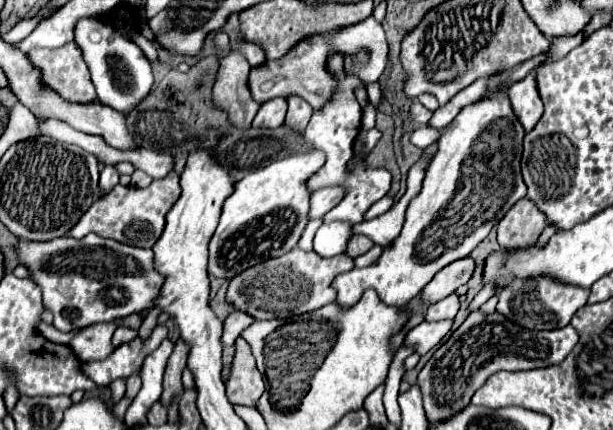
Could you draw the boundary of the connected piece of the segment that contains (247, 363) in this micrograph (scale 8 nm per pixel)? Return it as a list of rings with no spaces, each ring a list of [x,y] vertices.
[[[237,338],[235,342],[235,358],[231,364],[231,374],[225,382],[227,386],[227,398],[231,404],[243,404],[243,406],[255,406],[255,400],[249,400],[249,392],[257,392],[257,400],[265,392],[265,382],[261,372],[255,366],[255,358],[249,350],[249,344],[243,338]]]

